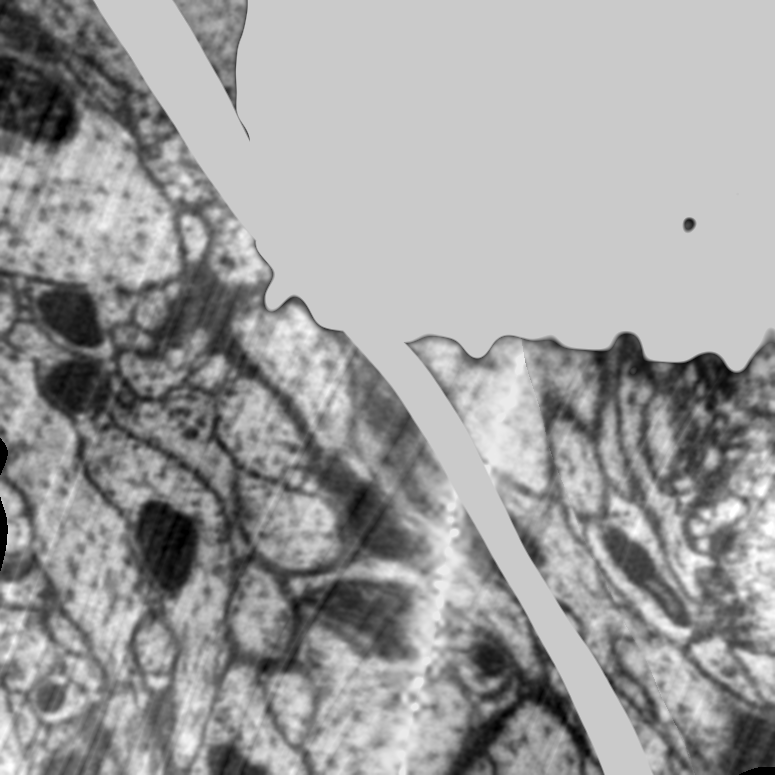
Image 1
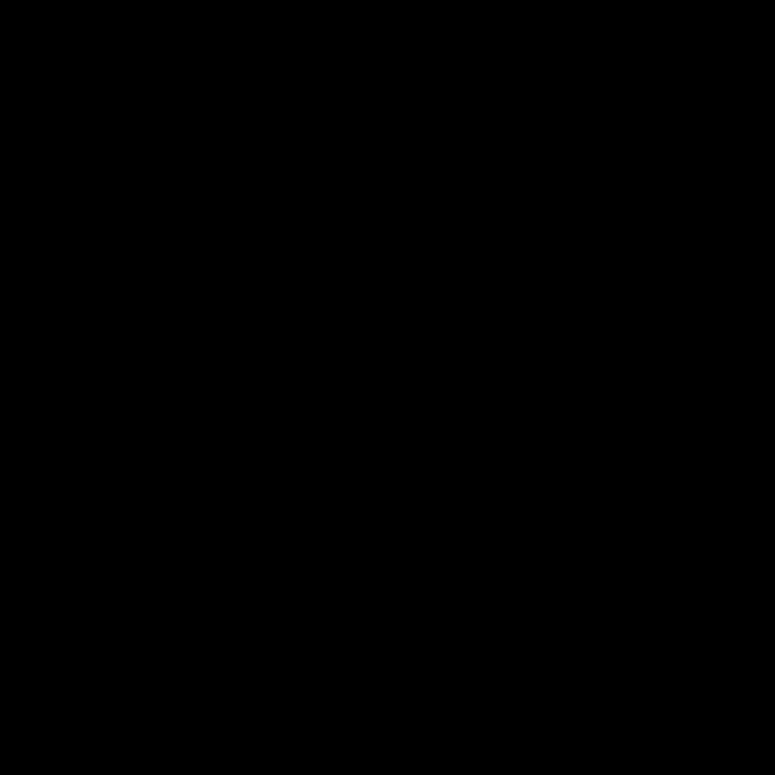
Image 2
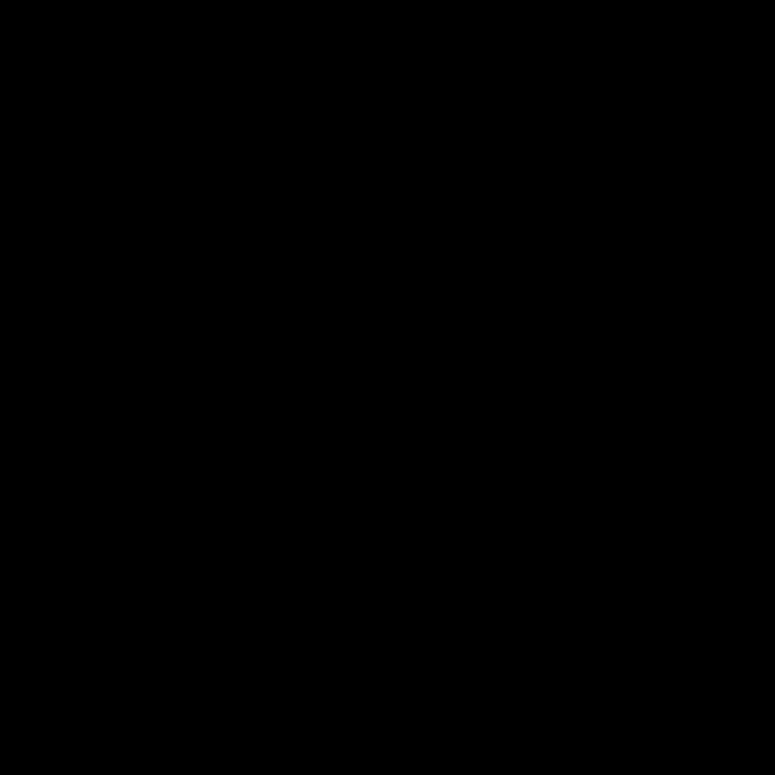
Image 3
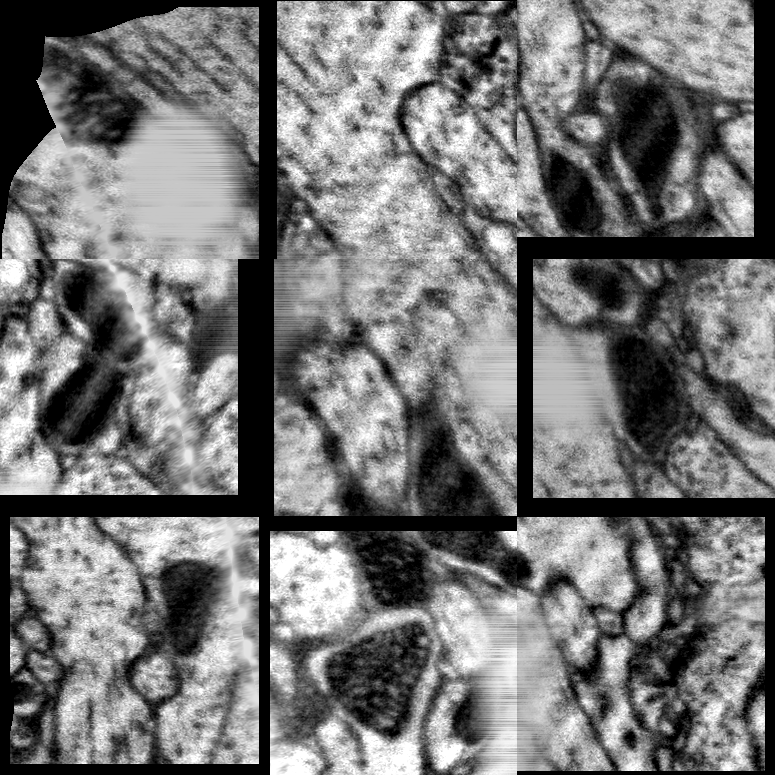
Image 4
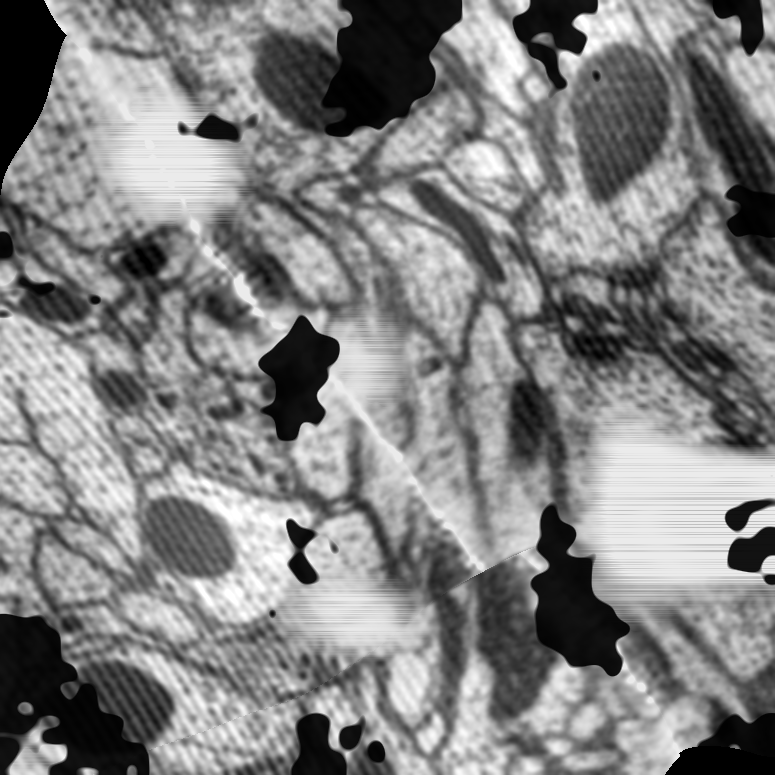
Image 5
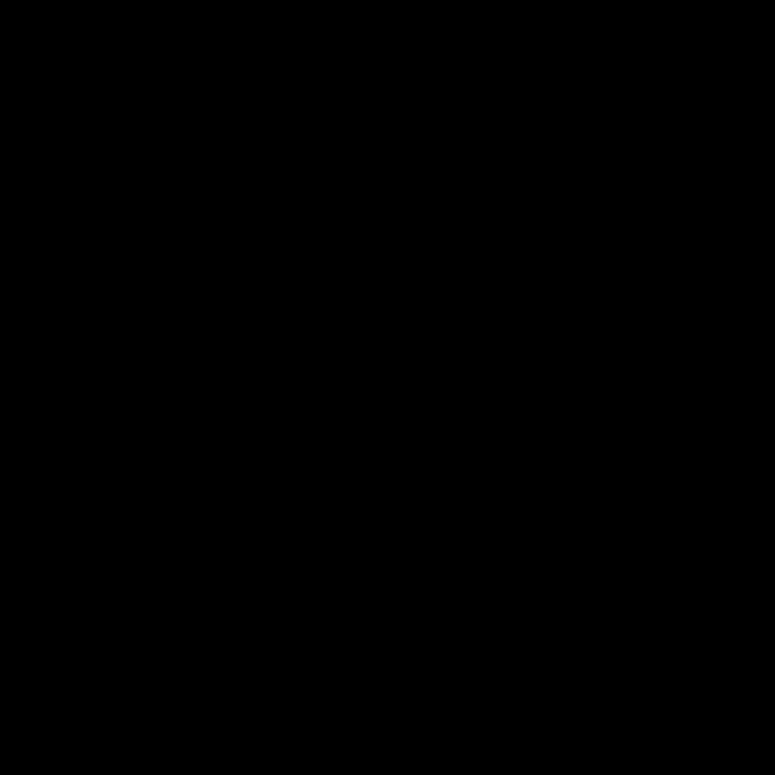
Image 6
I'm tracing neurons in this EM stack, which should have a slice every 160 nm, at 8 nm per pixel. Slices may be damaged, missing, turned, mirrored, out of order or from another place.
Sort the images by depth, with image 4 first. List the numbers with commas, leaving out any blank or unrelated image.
4, 1, 5

